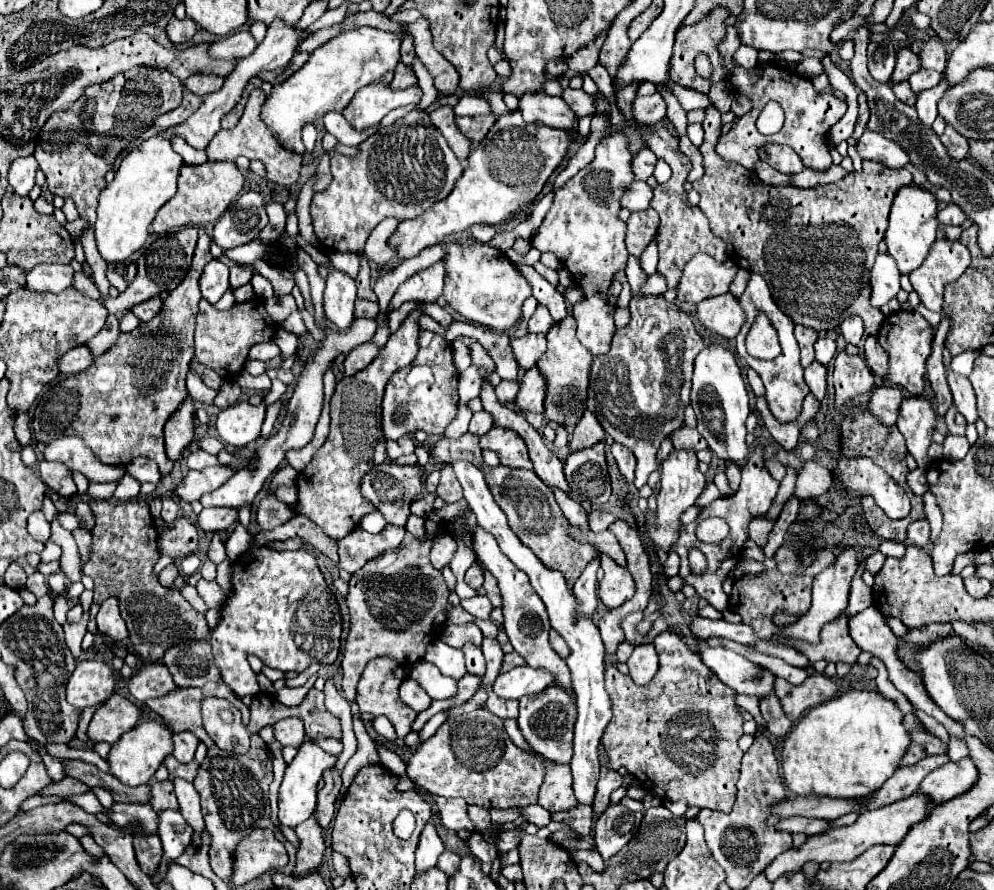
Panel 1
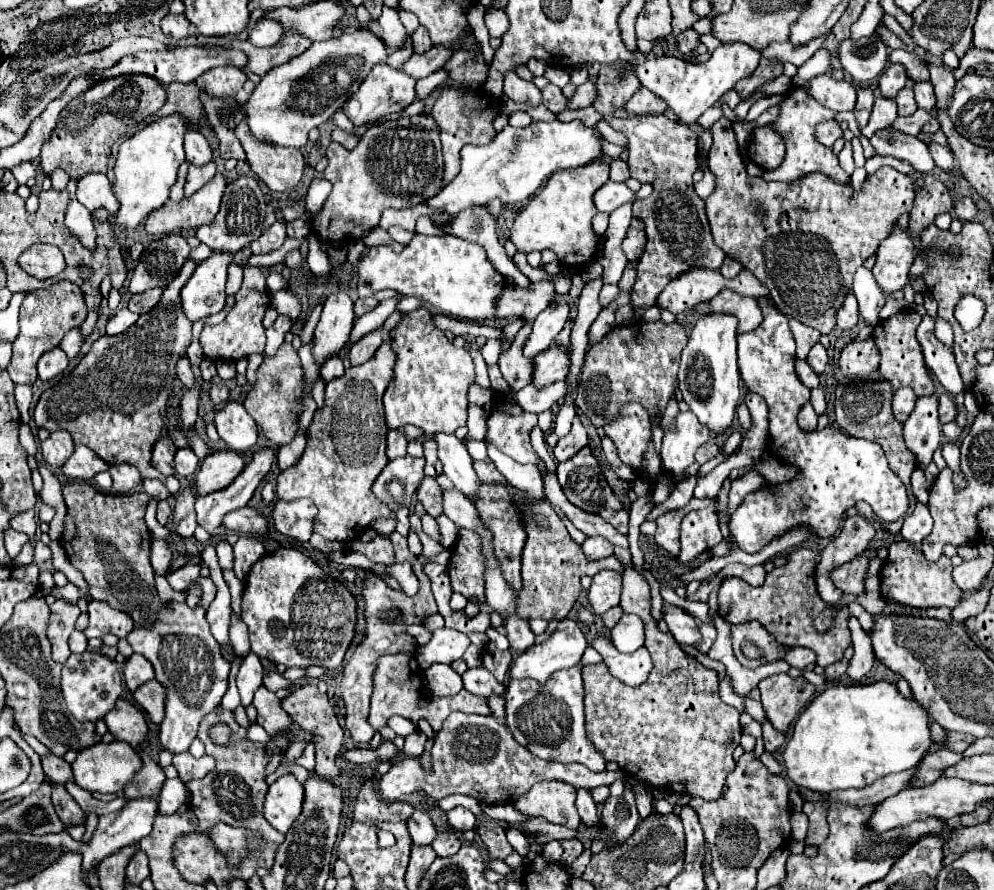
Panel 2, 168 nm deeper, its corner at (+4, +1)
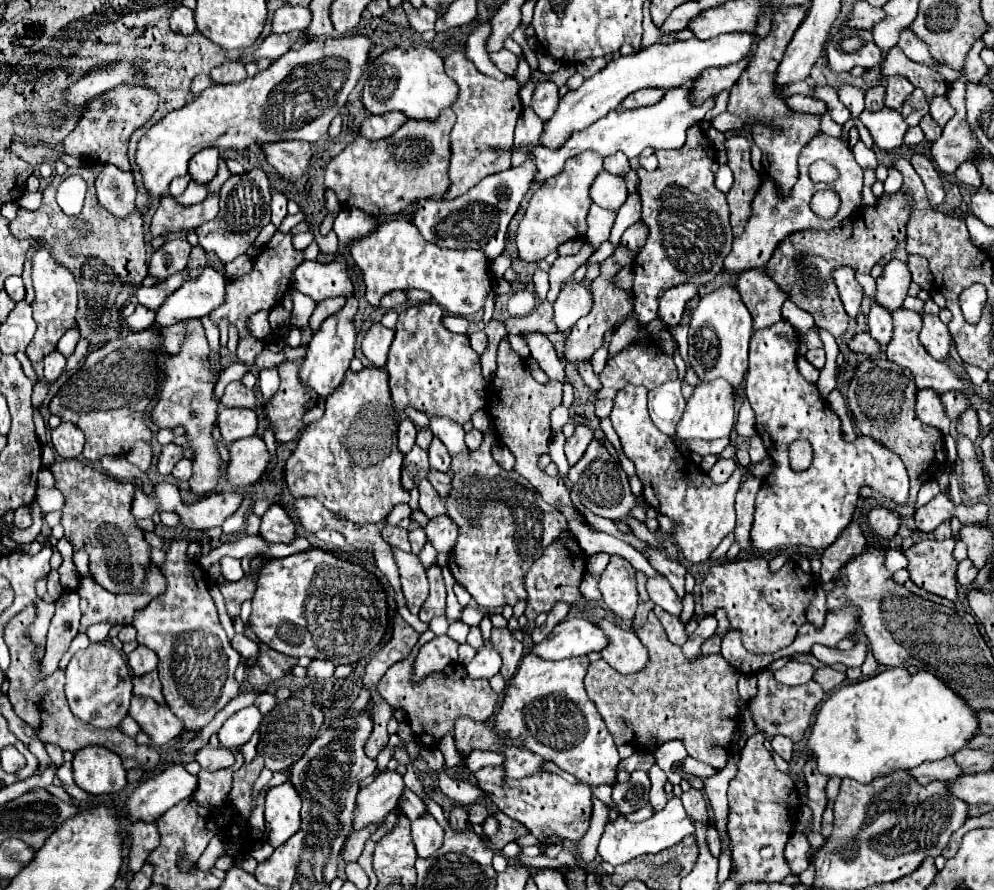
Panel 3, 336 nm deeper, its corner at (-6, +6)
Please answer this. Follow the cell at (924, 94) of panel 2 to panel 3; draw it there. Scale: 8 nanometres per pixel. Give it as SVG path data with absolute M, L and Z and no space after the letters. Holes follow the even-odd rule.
M934 98L932 104L930 104L930 116L940 124L944 126L952 116L954 116L954 108L948 104L946 98Z

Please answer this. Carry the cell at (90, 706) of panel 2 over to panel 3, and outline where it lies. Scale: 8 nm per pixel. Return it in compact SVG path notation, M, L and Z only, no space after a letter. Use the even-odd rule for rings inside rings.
M108 642L78 650L66 668L66 698L76 718L94 728L116 728L128 714L132 698L132 674L122 654Z

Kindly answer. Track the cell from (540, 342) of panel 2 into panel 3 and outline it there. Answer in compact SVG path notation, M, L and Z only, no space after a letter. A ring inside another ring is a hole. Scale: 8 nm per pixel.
M568 280L556 302L554 302L554 322L562 332L568 332L582 316L592 308L592 292L586 282Z

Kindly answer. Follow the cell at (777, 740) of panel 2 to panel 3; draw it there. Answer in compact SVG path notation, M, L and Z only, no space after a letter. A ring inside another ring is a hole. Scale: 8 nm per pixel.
M776 736L776 738L772 740L772 748L774 748L774 752L776 752L776 754L780 754L786 762L790 762L790 760L792 760L794 742L792 742L790 738L786 738L786 736Z

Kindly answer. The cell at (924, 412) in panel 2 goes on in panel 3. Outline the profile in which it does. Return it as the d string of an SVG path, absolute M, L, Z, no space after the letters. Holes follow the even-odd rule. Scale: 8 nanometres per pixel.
M944 392L942 394L942 402L946 406L946 412L948 412L950 420L960 418L960 414L972 406L972 402L968 400L968 396L964 396L960 392Z

